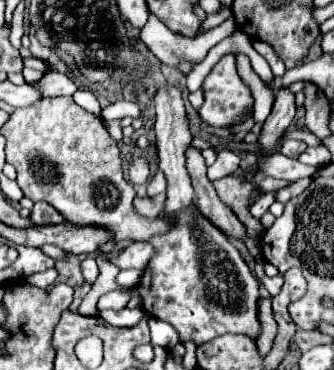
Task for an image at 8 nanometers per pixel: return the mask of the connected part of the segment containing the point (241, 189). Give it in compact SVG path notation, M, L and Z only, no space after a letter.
M228 174L224 178L218 178L212 184L214 184L220 200L226 202L234 210L234 214L240 218L240 222L248 228L248 236L250 238L260 238L264 228L248 212L248 198L254 192L254 188L246 180L238 178L236 174Z

